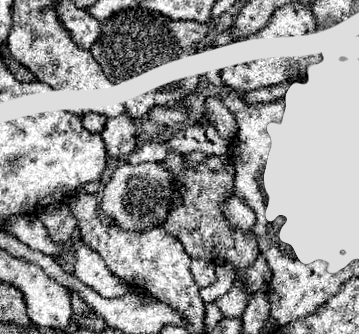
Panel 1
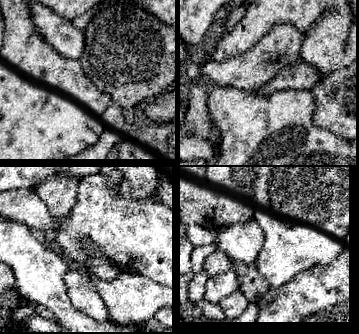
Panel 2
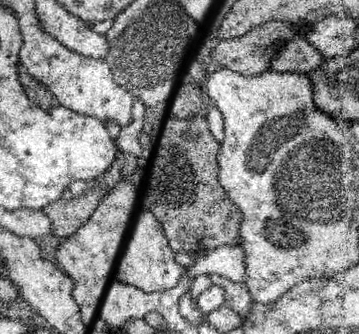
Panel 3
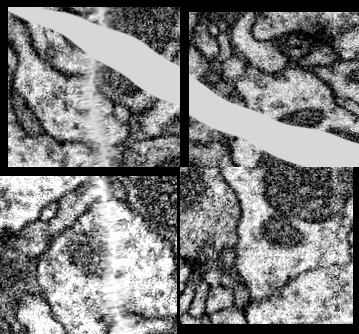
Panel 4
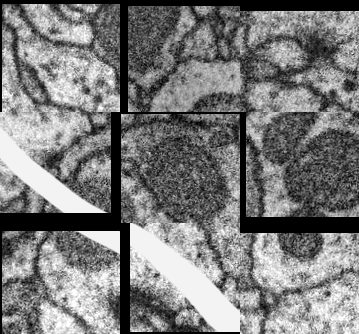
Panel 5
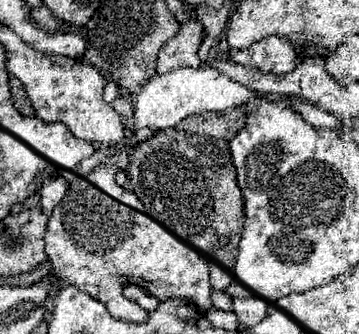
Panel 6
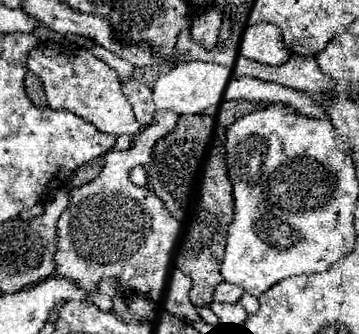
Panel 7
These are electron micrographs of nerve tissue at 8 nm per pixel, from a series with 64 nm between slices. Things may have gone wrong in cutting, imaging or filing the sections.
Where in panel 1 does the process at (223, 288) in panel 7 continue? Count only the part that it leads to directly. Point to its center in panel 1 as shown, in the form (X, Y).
(224, 333)

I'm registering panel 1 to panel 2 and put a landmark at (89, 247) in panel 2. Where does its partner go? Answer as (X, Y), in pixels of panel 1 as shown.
(91, 267)

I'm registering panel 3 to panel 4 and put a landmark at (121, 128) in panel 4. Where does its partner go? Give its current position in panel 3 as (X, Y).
(135, 115)

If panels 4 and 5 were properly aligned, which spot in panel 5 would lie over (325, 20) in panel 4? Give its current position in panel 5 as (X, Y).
(321, 25)

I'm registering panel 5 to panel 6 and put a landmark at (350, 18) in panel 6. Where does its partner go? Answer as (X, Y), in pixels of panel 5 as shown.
(356, 19)

